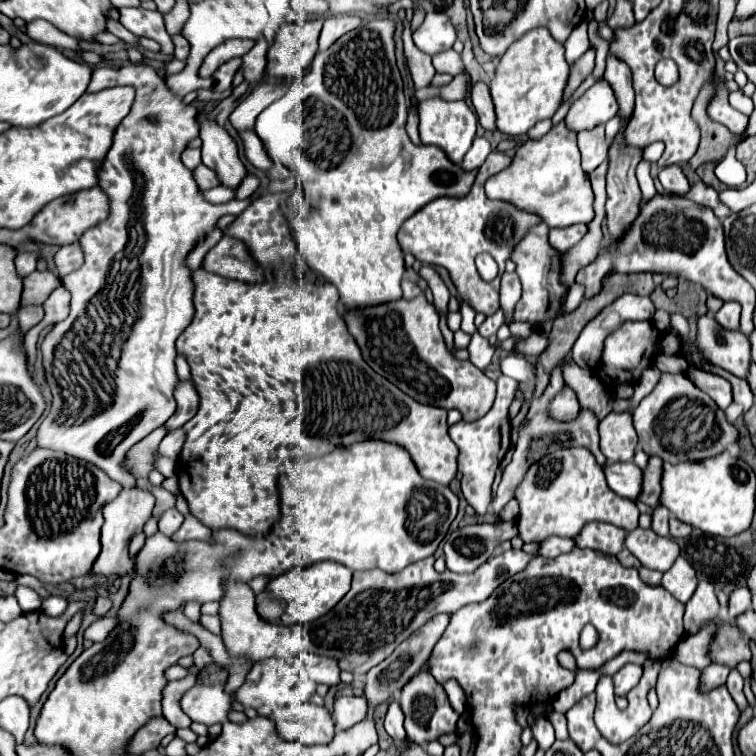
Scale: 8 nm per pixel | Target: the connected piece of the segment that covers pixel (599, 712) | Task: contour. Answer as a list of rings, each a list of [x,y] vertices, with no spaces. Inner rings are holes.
[[[648,659],[644,662],[644,676],[638,684],[638,688],[630,690],[628,694],[628,708],[626,710],[618,710],[616,708],[614,684],[611,676],[602,676],[598,680],[598,686],[596,686],[596,696],[598,696],[598,704],[596,704],[596,712],[594,712],[594,722],[596,722],[596,728],[600,730],[600,734],[612,742],[612,744],[622,744],[626,742],[628,738],[632,738],[652,716],[652,710],[648,706],[648,692],[652,688],[656,688],[656,680],[658,680],[658,672],[660,672],[661,661]]]

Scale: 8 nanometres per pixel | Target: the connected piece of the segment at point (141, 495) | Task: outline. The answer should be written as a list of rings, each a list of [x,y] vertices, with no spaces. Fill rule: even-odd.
[[[140,488],[134,490],[122,490],[112,502],[108,502],[104,506],[104,526],[102,526],[102,552],[98,554],[94,566],[92,566],[92,574],[94,576],[130,576],[134,578],[134,562],[128,556],[128,544],[130,538],[140,534],[144,524],[148,522],[148,518],[152,516],[152,508],[154,508],[154,496],[150,492],[144,492]]]

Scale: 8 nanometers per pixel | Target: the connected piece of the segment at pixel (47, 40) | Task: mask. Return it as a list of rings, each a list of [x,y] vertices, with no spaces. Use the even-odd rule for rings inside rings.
[[[34,20],[26,26],[26,34],[34,40],[34,42],[42,42],[42,44],[50,44],[54,48],[70,48],[76,50],[78,42],[74,38],[70,38],[68,34],[60,32],[54,24],[46,22],[46,20]]]

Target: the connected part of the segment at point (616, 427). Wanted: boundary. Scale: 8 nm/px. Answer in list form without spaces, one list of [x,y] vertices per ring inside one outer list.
[[[610,412],[600,420],[600,448],[608,462],[630,462],[638,444],[630,412]]]

